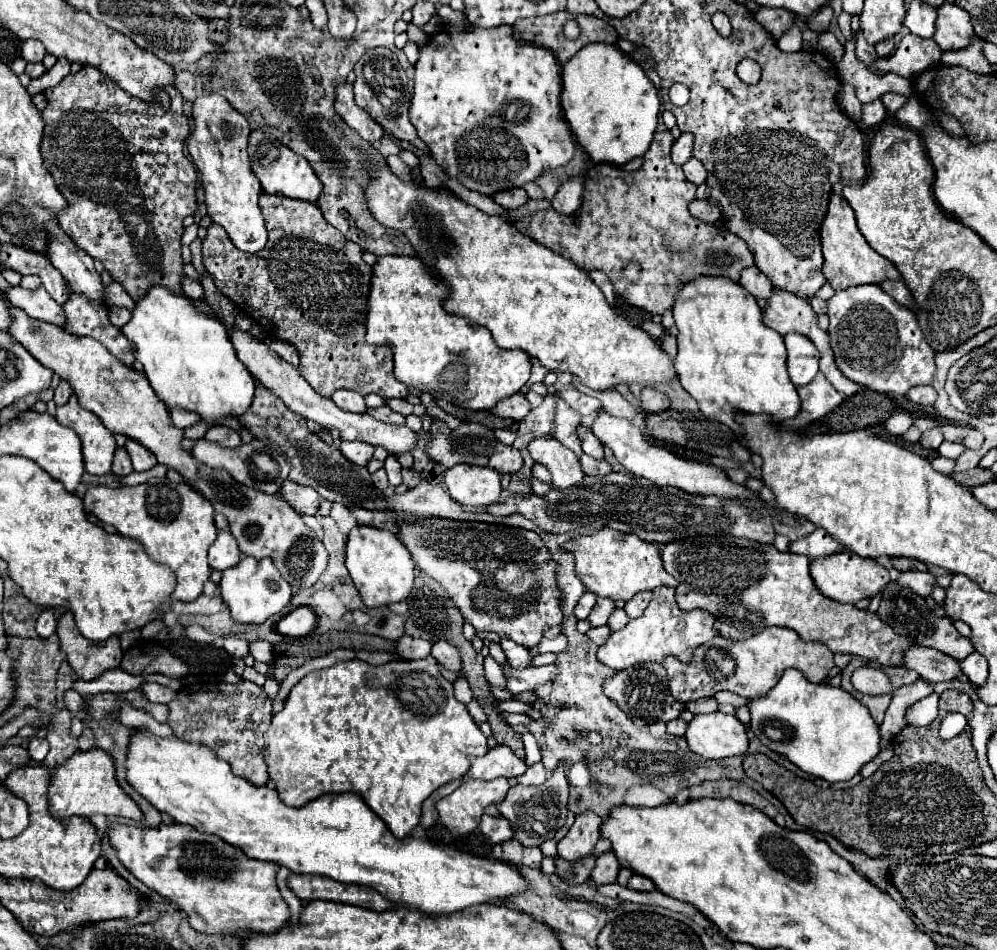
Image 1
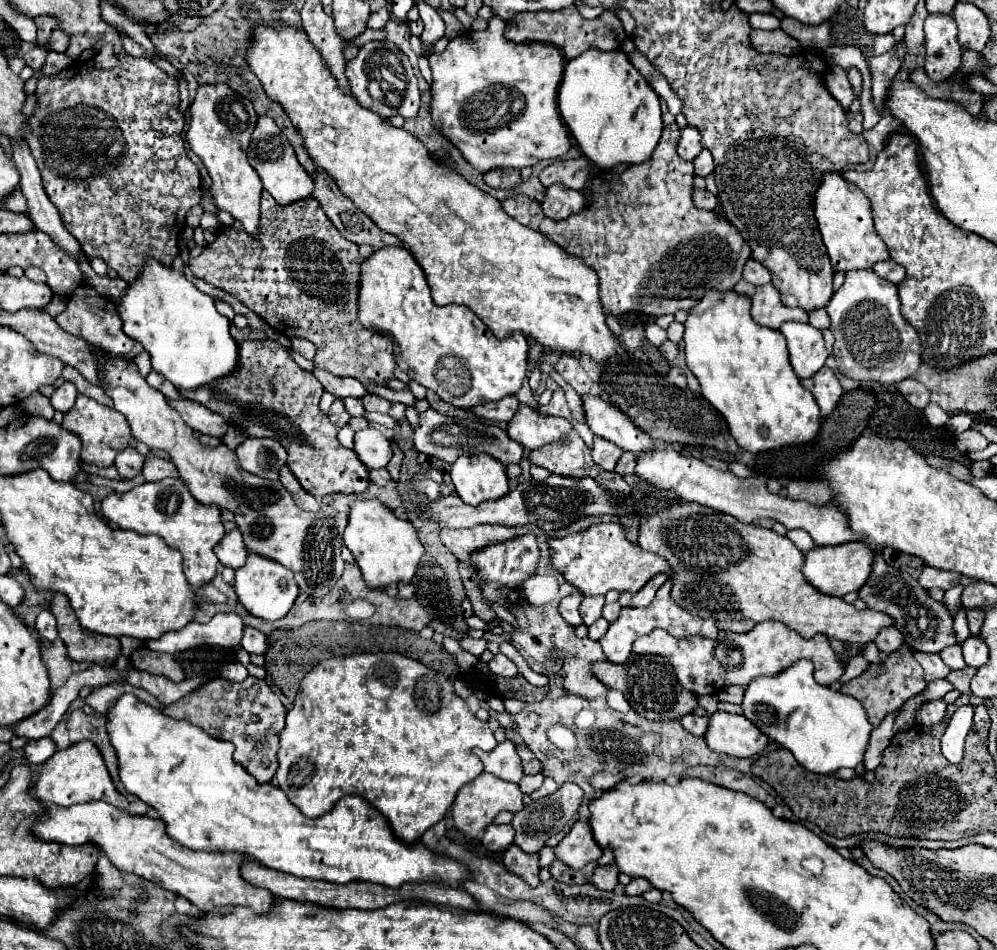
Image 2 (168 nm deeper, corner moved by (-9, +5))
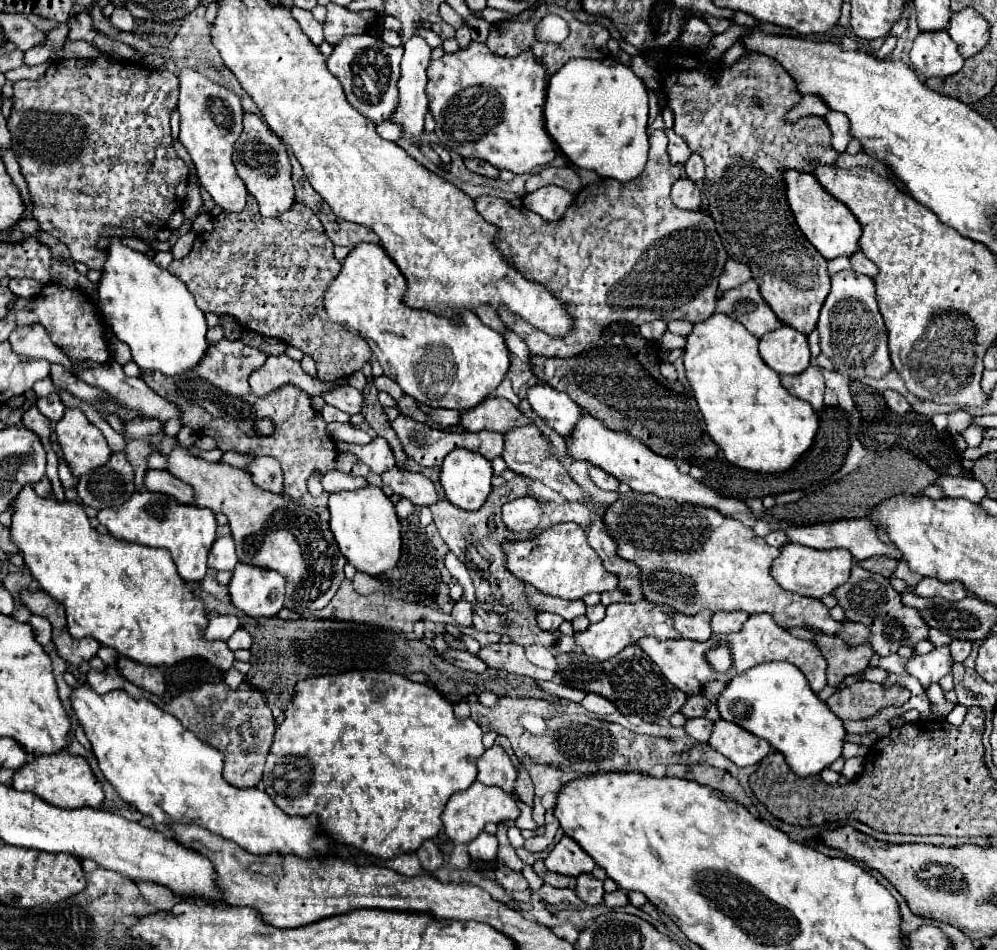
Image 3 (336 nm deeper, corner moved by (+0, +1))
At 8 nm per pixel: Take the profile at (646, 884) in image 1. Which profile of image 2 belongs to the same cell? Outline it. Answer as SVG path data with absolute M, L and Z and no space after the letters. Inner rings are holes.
M637 877L637 879L631 879L631 883L625 887L625 893L627 895L641 895L647 889L651 889L651 883L647 879L643 879L643 877Z

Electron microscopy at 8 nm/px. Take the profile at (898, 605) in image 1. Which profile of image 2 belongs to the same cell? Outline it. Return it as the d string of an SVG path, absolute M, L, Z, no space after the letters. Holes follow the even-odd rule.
M877 551L875 563L873 563L873 573L867 579L867 583L861 587L859 597L867 603L869 609L883 611L895 619L895 627L903 633L905 643L913 651L923 651L923 653L941 653L945 647L957 645L957 637L953 631L953 617L947 611L945 603L939 603L929 597L927 589L919 585L915 577L911 577L905 569L895 569L887 565Z

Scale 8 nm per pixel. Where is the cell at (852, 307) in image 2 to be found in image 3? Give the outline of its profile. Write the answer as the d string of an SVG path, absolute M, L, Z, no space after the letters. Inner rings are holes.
M850 269L832 275L832 289L822 305L816 329L820 333L822 353L834 361L838 373L850 379L880 379L890 371L888 335L878 311L874 283L870 277L858 275Z

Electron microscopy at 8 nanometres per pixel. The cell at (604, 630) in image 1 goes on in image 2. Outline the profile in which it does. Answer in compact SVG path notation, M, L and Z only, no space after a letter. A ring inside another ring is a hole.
M599 619L599 621L595 621L595 623L589 627L589 637L591 637L593 641L601 639L601 637L607 633L607 627L609 627L609 623L607 623L605 619Z

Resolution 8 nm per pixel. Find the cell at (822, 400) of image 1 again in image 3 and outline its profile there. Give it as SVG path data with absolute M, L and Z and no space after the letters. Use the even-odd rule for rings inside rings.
M810 365L802 375L780 375L780 383L796 397L808 401L814 411L820 411L824 405L824 377L816 365Z

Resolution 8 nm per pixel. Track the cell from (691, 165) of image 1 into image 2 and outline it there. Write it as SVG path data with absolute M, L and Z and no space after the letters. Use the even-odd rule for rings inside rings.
M703 149L699 153L699 157L693 159L693 165L695 165L695 175L701 175L701 177L707 177L709 173L713 173L713 157L707 149Z

